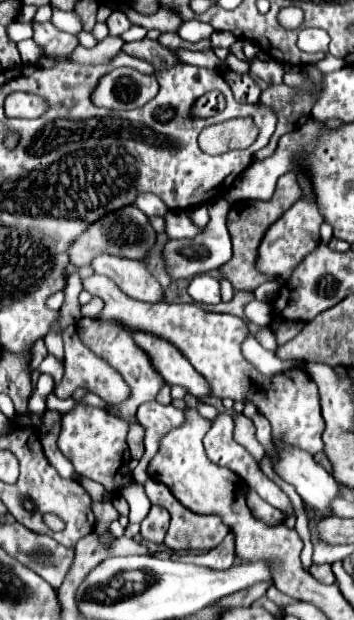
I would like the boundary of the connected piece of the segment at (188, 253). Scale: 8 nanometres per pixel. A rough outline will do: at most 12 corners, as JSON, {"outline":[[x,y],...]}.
{"outline":[[223,197],[209,204],[211,221],[195,239],[171,239],[171,277],[219,269],[233,257]]}

